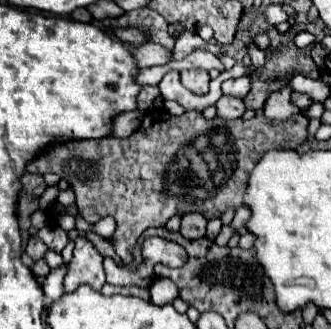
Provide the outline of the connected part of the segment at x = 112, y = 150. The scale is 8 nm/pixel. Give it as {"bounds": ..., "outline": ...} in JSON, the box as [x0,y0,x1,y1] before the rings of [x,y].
{"bounds":[27,109,309,265],"outline":[[[155,109],[145,115],[141,127],[127,139],[99,139],[99,141],[69,141],[63,145],[55,145],[49,153],[41,155],[39,159],[31,161],[27,173],[57,173],[61,179],[69,183],[75,193],[79,215],[91,225],[99,219],[111,215],[117,223],[115,233],[109,237],[115,253],[119,259],[129,265],[133,261],[131,247],[139,239],[139,235],[149,227],[163,227],[173,215],[187,215],[187,213],[203,213],[205,219],[215,219],[229,207],[237,209],[243,205],[243,195],[247,187],[249,171],[255,163],[263,157],[269,149],[295,149],[307,139],[307,125],[309,119],[305,115],[289,117],[287,121],[269,121],[263,115],[259,121],[223,121],[215,117],[207,121],[201,111],[187,111],[181,117],[169,115],[165,109]]]}

